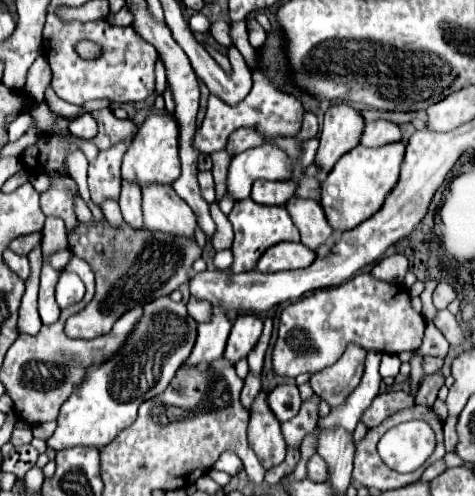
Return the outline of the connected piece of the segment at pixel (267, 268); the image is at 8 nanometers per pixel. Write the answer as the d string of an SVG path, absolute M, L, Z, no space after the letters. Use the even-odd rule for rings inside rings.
M278 242L276 246L268 248L262 258L258 260L260 272L282 272L282 270L296 270L308 268L316 258L314 250L308 250L302 242Z

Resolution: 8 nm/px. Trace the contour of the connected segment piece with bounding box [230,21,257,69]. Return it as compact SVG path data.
M245 21L230 23L230 36L234 43L234 46L244 57L247 65L255 69L257 68L257 62L254 61L255 49L250 45L248 40L248 32Z

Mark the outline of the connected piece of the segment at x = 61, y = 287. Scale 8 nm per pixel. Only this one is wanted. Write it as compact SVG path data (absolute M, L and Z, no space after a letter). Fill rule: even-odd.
M60 270L60 278L56 284L56 302L60 308L68 308L76 302L80 302L84 296L84 282L78 278L78 274Z

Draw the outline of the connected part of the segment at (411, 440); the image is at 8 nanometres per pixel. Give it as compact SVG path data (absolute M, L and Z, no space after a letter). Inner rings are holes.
M420 420L390 428L378 442L382 462L396 472L414 472L436 448L434 430Z

